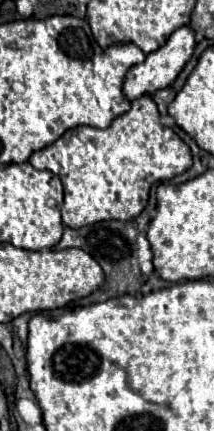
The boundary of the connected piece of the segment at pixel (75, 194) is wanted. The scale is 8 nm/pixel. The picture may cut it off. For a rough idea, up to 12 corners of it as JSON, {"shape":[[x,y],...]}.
{"shape":[[151,96],[31,154],[69,228],[133,220],[191,168]]}

